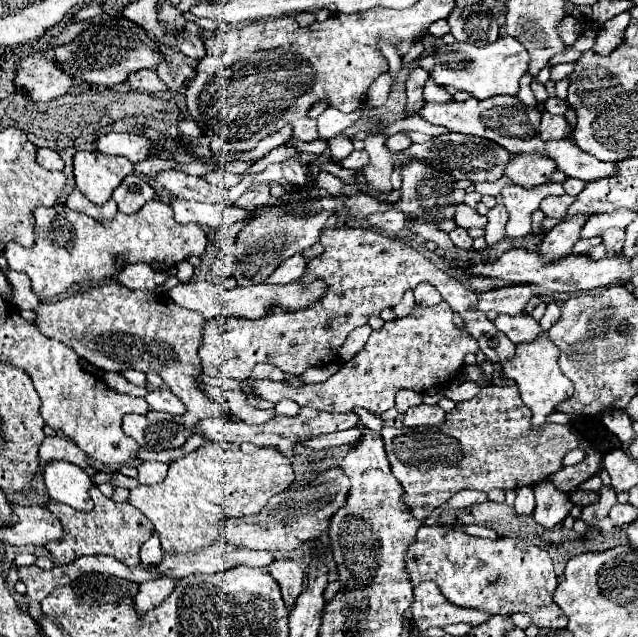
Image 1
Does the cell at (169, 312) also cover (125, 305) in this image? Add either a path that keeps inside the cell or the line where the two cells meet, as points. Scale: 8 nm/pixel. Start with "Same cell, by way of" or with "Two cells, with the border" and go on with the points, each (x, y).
Same cell, by way of (146, 312)

